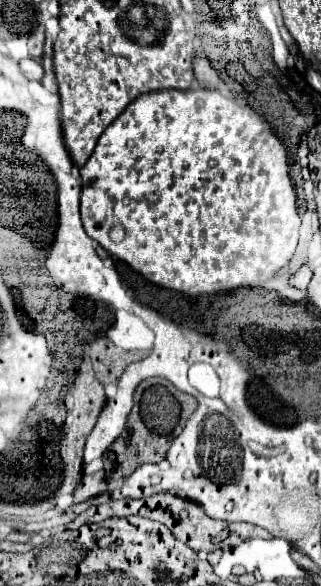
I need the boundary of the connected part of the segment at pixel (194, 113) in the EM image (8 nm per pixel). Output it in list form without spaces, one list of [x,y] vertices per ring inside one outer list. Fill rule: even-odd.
[[[160,90],[150,92],[134,100],[122,114],[108,126],[108,130],[100,136],[96,150],[92,152],[92,158],[86,162],[84,168],[80,168],[80,174],[84,178],[82,198],[80,198],[80,216],[84,230],[90,238],[94,238],[102,248],[106,248],[112,256],[118,260],[130,264],[136,272],[140,272],[146,280],[154,282],[156,286],[170,288],[176,292],[182,292],[186,296],[202,296],[202,294],[218,294],[226,292],[238,286],[262,286],[266,280],[270,280],[280,268],[284,268],[292,256],[294,256],[299,240],[300,216],[296,210],[296,196],[292,188],[292,180],[288,174],[288,156],[286,146],[280,142],[280,138],[274,134],[272,126],[254,112],[246,99],[238,95],[224,96],[218,90]],[[118,224],[118,242],[114,242],[110,236],[113,226]]]

